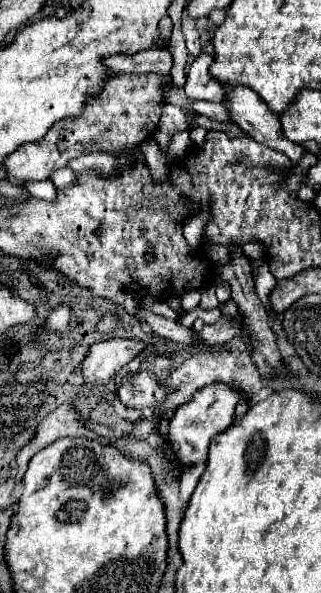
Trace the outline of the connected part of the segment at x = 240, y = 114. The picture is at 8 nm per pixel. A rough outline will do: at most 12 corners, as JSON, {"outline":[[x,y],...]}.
{"outline":[[253,89],[227,93],[231,121],[293,163],[305,149],[283,137],[279,117]]}

